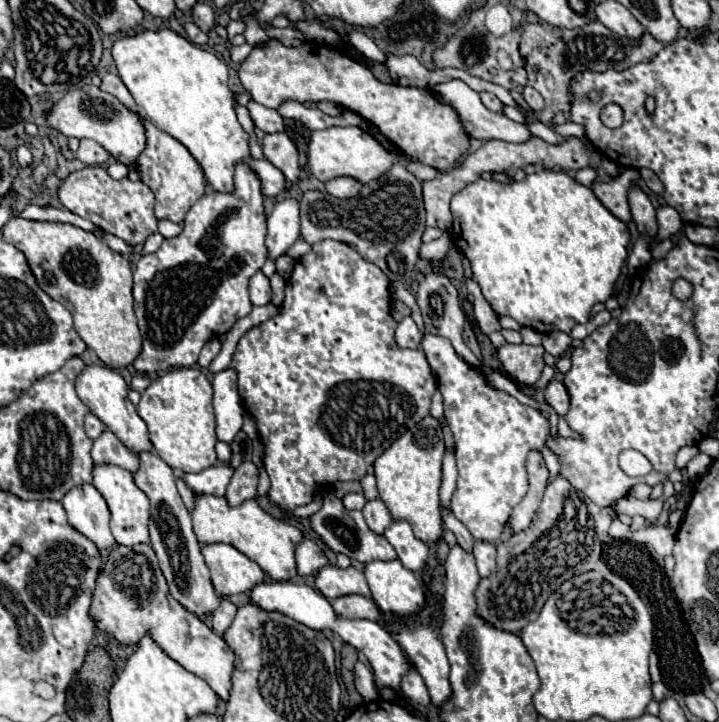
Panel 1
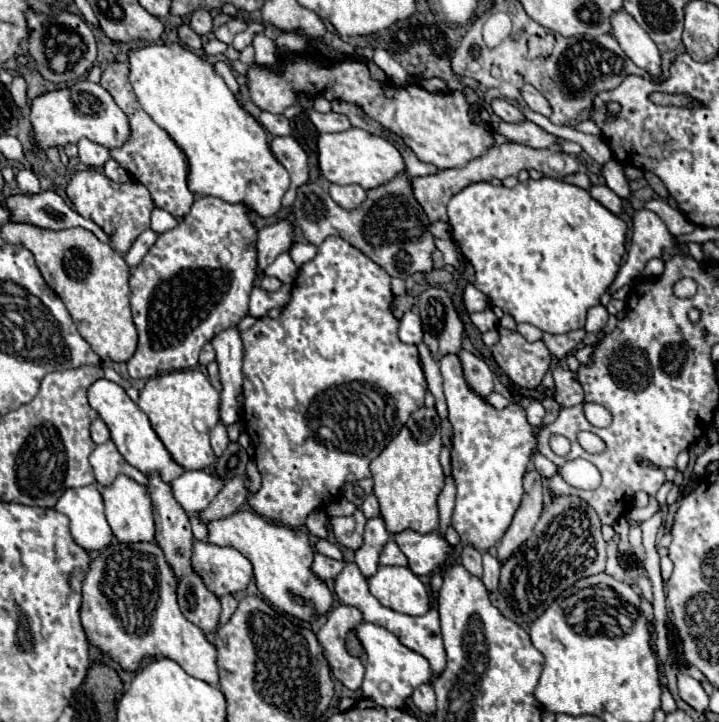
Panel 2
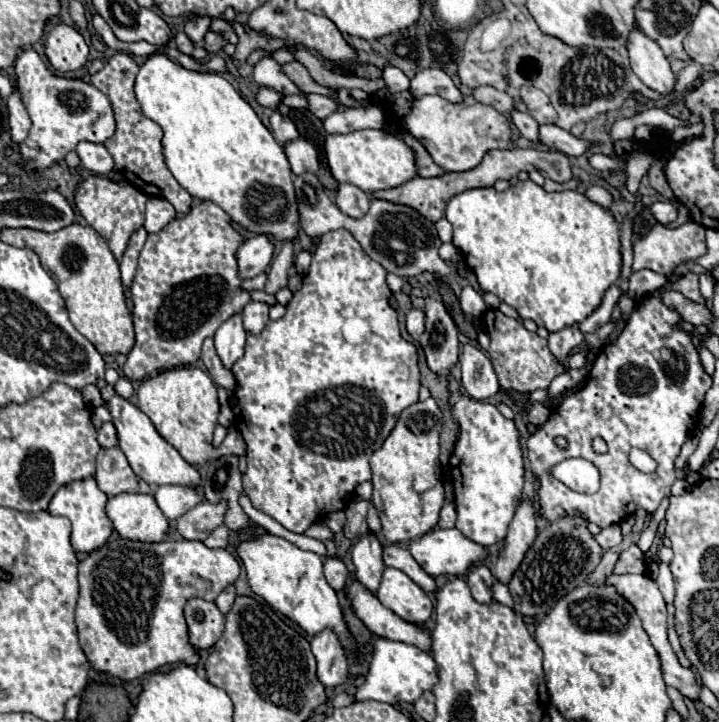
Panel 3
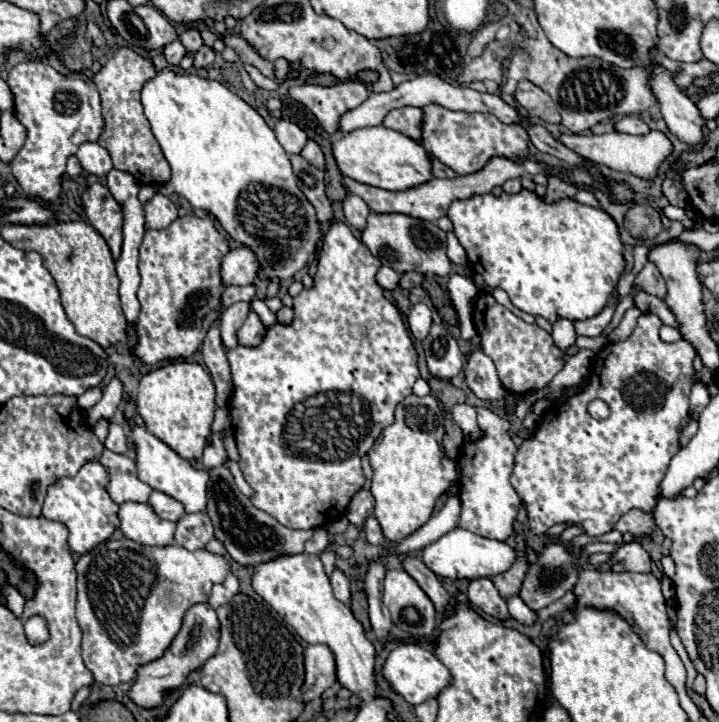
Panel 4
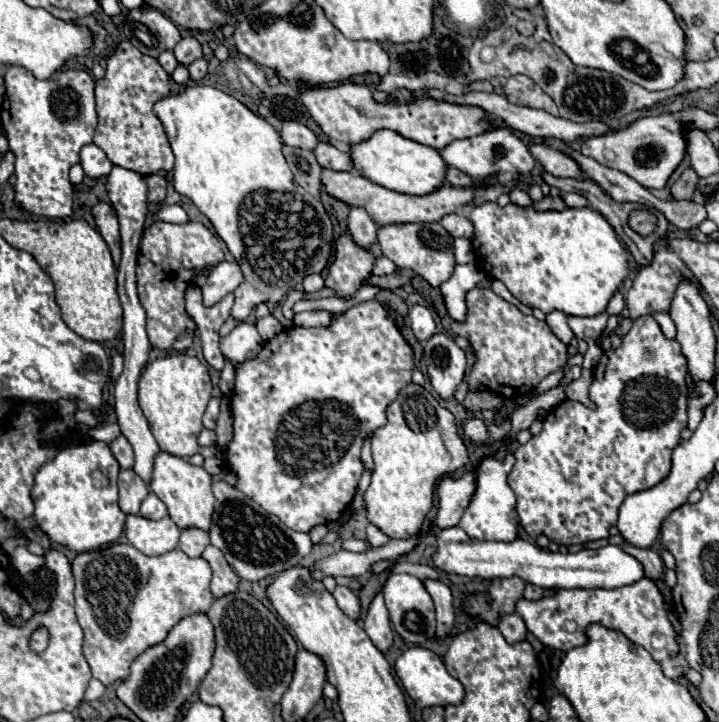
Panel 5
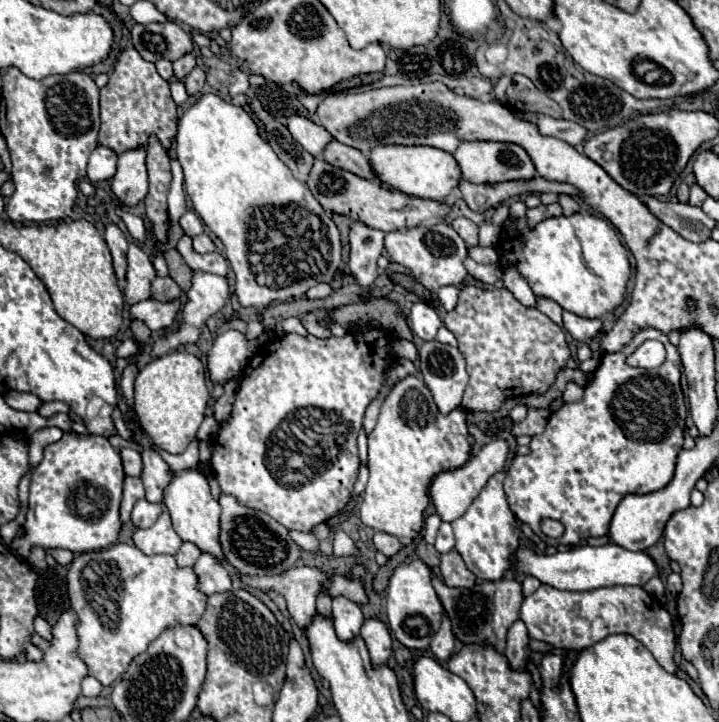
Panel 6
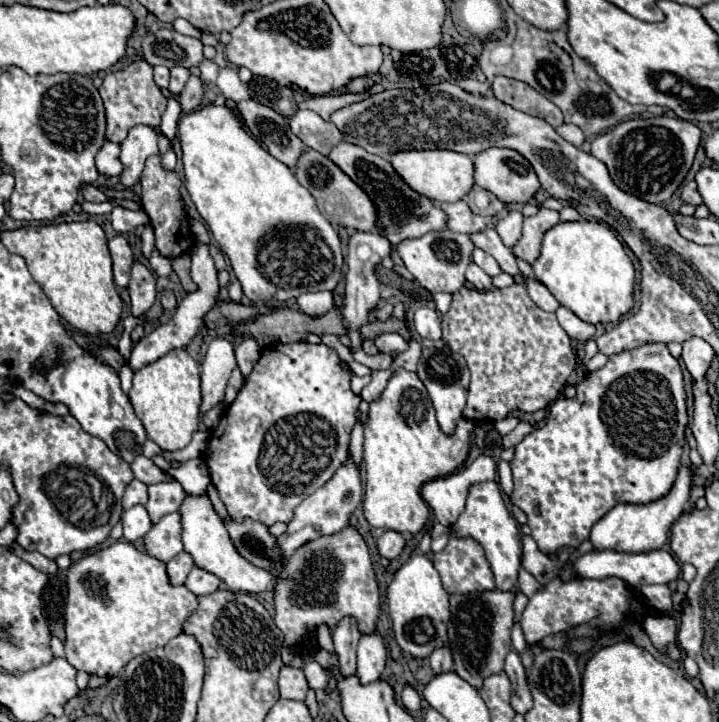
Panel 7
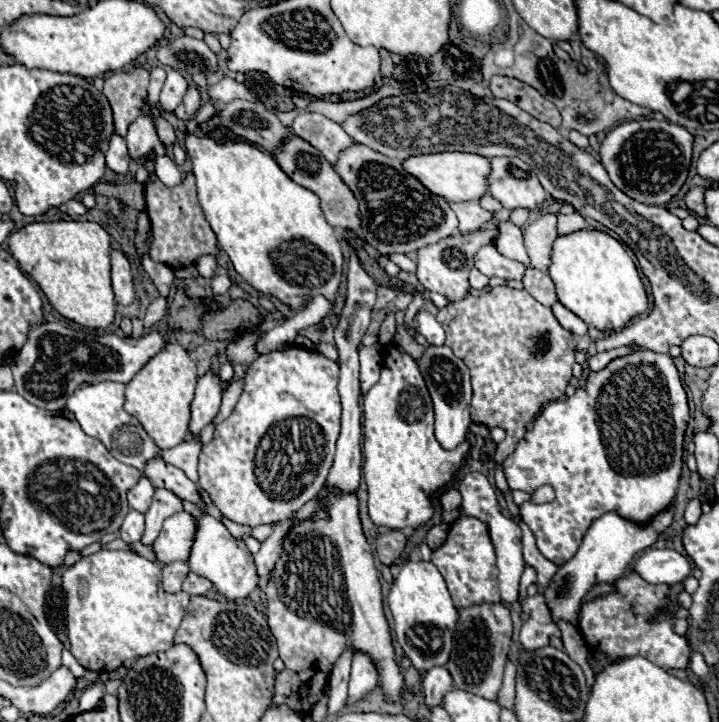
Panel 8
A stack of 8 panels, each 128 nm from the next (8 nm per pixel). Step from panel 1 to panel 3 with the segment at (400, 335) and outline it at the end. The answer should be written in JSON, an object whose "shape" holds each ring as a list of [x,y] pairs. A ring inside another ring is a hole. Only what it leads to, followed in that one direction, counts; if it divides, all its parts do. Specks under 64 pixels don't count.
{"shape":[[[412,308],[406,312],[406,330],[414,340],[420,338],[420,334],[424,332],[424,312],[422,310]]]}

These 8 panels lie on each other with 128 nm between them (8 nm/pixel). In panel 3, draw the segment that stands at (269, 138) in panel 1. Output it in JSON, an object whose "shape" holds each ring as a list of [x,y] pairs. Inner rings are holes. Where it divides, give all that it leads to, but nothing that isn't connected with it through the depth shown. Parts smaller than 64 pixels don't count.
{"shape":[[[296,138],[296,140],[286,142],[282,148],[284,148],[286,158],[290,162],[290,168],[296,176],[300,176],[302,172],[318,172],[318,166],[320,166],[318,152],[310,142]],[[284,240],[282,250],[272,260],[268,280],[264,286],[266,294],[276,294],[280,288],[288,284],[288,268],[292,266],[292,262],[294,262],[294,240]]]}

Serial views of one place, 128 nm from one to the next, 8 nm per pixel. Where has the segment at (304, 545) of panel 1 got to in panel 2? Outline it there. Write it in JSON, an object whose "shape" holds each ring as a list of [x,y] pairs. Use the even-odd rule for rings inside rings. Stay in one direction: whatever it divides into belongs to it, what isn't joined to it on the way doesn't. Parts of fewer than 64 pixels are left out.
{"shape":[[[314,554],[314,560],[312,560],[312,566],[310,570],[320,578],[320,580],[334,580],[334,576],[344,568],[344,562],[338,562],[338,560],[332,560],[324,554]]]}

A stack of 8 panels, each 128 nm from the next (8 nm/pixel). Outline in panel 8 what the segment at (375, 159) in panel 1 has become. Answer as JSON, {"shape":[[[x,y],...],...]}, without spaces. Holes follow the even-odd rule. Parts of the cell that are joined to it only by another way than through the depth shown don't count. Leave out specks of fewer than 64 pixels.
{"shape":[[[440,152],[440,154],[426,154],[426,156],[410,156],[402,162],[406,172],[418,178],[424,188],[442,196],[448,202],[464,202],[464,200],[478,200],[486,194],[484,178],[490,172],[490,162],[484,156],[468,154],[468,152]]]}

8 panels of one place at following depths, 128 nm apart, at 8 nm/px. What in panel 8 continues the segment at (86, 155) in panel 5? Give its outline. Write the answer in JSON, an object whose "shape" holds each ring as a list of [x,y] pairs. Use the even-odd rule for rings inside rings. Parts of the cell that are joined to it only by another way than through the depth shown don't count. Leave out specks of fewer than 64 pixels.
{"shape":[[[112,136],[110,148],[106,152],[106,166],[116,174],[126,174],[128,164],[130,164],[130,156],[128,156],[128,148],[126,148],[124,138]]]}

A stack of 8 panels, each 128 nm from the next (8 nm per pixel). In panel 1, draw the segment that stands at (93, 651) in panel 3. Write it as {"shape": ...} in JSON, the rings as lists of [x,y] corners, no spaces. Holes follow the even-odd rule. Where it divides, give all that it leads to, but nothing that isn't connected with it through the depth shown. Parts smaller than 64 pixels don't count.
{"shape":[[[150,544],[114,546],[104,570],[96,580],[96,590],[90,608],[96,624],[116,636],[122,644],[136,644],[144,632],[150,632],[154,642],[186,670],[194,672],[218,694],[220,700],[230,698],[234,652],[232,648],[210,628],[192,628],[188,618],[176,618],[176,600],[168,592],[168,584],[160,572],[158,560]],[[230,544],[202,546],[202,554],[210,570],[214,589],[219,595],[248,592],[266,578],[262,568],[254,560],[250,560]]]}

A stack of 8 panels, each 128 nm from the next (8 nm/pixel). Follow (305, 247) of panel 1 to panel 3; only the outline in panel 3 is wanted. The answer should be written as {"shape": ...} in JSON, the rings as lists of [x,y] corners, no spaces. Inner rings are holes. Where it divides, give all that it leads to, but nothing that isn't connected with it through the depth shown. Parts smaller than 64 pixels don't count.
{"shape":[[[300,250],[296,254],[296,260],[294,260],[294,268],[300,276],[304,276],[308,272],[308,266],[310,266],[310,260],[312,260],[312,254],[308,250]]]}

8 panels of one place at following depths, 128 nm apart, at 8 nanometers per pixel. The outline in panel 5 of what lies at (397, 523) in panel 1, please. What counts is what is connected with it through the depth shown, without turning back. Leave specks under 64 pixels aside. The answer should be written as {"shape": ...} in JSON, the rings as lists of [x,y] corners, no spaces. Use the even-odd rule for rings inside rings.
{"shape":[[[460,526],[440,530],[436,536],[436,550],[432,554],[432,566],[458,576],[470,578],[508,578],[520,576],[530,584],[540,588],[618,588],[626,584],[634,584],[644,576],[642,564],[626,554],[620,546],[602,546],[598,550],[584,548],[578,554],[562,554],[544,550],[528,540],[512,540],[512,542],[478,542],[470,538]]]}

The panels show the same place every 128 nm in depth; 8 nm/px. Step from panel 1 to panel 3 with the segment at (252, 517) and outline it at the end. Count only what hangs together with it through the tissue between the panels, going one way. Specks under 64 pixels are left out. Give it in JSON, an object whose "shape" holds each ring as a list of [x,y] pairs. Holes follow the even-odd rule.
{"shape":[[[268,532],[254,538],[240,540],[236,544],[236,552],[246,568],[248,584],[254,594],[262,596],[274,610],[282,612],[284,616],[300,624],[304,632],[318,634],[324,628],[332,628],[340,636],[346,652],[356,650],[356,644],[344,624],[338,606],[338,596],[334,588],[324,580],[322,558],[318,554],[300,550],[296,544]]]}

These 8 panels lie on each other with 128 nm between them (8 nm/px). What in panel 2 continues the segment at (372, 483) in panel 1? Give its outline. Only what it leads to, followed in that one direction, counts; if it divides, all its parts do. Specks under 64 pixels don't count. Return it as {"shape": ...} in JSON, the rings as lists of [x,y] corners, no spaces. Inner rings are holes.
{"shape":[[[368,494],[360,506],[360,510],[364,512],[366,518],[372,518],[372,516],[378,516],[380,510],[378,510],[378,498],[374,494]]]}

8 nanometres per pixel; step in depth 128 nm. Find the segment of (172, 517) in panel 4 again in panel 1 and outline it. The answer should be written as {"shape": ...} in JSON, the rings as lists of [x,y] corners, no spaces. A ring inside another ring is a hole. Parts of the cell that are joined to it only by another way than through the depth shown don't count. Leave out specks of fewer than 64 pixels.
{"shape":[[[216,464],[196,474],[184,474],[184,482],[194,494],[214,494],[224,496],[232,478],[232,468],[228,464]]]}

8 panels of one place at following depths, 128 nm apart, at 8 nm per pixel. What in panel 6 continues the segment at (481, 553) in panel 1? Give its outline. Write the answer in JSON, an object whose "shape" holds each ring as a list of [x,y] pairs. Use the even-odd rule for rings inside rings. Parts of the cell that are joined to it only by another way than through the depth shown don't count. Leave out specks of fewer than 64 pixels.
{"shape":[[[542,584],[532,596],[524,598],[522,608],[520,608],[520,620],[526,624],[528,634],[532,638],[552,644],[554,648],[564,648],[564,650],[588,648],[610,634],[630,634],[652,652],[656,662],[666,672],[674,674],[678,670],[678,666],[674,664],[676,640],[674,640],[674,632],[672,632],[670,614],[642,586],[614,586],[614,588],[598,588],[598,590],[586,590],[586,592],[562,592],[562,590]]]}

